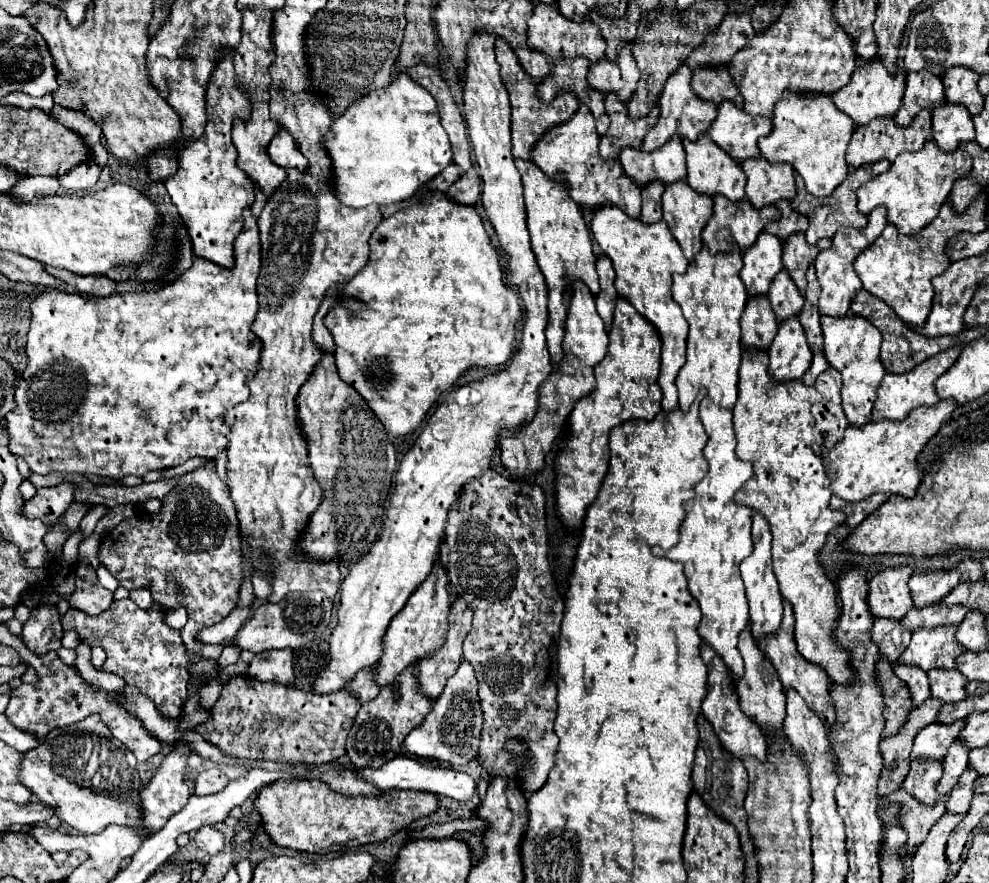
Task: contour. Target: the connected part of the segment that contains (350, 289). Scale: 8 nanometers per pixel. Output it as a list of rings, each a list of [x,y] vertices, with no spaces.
[[[432,193],[432,197],[424,197],[424,201],[420,205],[414,205],[412,209],[402,209],[400,213],[392,215],[390,219],[384,219],[372,239],[370,239],[370,259],[366,263],[366,267],[348,283],[342,287],[340,297],[344,299],[356,299],[362,301],[366,305],[364,313],[352,313],[348,307],[336,303],[330,313],[324,317],[324,325],[328,327],[328,331],[334,337],[336,343],[336,367],[340,377],[352,385],[360,397],[368,403],[368,407],[376,413],[376,417],[382,421],[384,429],[394,435],[394,437],[404,437],[414,433],[422,419],[426,417],[426,413],[430,411],[430,407],[438,401],[438,397],[448,391],[468,369],[472,367],[500,367],[510,359],[510,351],[516,345],[516,323],[522,319],[522,307],[520,307],[520,295],[516,293],[516,289],[508,287],[502,279],[502,267],[500,267],[500,255],[498,251],[490,245],[488,233],[482,225],[480,215],[476,213],[474,207],[466,207],[466,205],[456,205],[454,201],[448,201],[448,197],[444,197],[444,193]]]

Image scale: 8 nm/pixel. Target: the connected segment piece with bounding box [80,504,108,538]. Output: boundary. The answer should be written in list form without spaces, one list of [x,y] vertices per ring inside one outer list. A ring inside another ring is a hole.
[[[96,505],[83,517],[80,522],[80,528],[84,537],[88,538],[94,531],[97,522],[108,512],[105,505]]]

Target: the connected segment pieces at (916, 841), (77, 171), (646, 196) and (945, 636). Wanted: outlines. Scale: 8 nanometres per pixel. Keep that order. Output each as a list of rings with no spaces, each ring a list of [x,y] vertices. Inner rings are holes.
[[[898,789],[898,791],[890,793],[888,797],[882,797],[880,809],[884,807],[884,801],[900,801],[900,805],[902,805],[900,823],[904,825],[904,829],[908,833],[908,845],[906,847],[910,853],[914,853],[918,849],[918,845],[926,839],[934,821],[938,821],[938,817],[946,813],[948,795],[940,795],[938,801],[928,807],[922,801],[918,801],[916,797],[912,797],[910,793],[906,793],[904,789]]]
[[[86,159],[74,169],[70,169],[68,173],[64,173],[60,177],[60,185],[70,193],[78,193],[78,191],[86,191],[94,187],[98,177],[100,177],[100,167],[96,165],[94,159]]]
[[[648,185],[648,189],[642,189],[642,223],[658,223],[662,219],[662,193],[664,185]]]
[[[946,625],[942,629],[918,629],[898,661],[920,665],[924,671],[934,667],[956,669],[956,657],[964,651],[966,649],[956,641],[956,625]]]

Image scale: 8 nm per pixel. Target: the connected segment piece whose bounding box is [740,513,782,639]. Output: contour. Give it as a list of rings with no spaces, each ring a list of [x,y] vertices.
[[[754,513],[752,537],[754,537],[754,553],[740,563],[740,573],[742,573],[742,581],[746,585],[746,597],[748,597],[748,603],[750,603],[752,635],[756,639],[760,639],[768,633],[774,633],[780,627],[780,621],[782,621],[782,595],[780,595],[778,581],[774,577],[774,571],[772,571],[772,553],[770,553],[772,531],[770,531],[768,521],[760,513]]]

